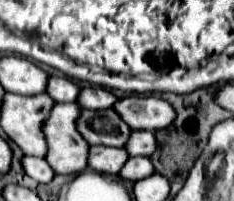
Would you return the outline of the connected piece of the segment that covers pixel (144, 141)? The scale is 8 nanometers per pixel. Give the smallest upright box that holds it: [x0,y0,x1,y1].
[125,130,157,156]

